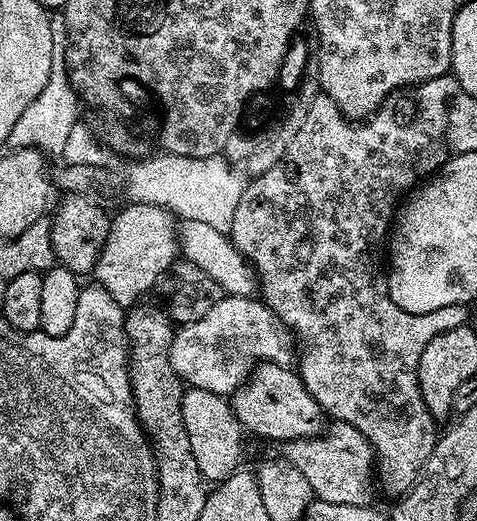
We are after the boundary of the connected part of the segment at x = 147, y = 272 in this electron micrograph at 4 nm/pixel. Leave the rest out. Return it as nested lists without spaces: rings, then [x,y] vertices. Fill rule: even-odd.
[[[129,202],[126,205],[126,208],[117,217],[114,215],[109,221],[109,233],[104,246],[101,248],[97,264],[93,267],[91,276],[92,279],[97,279],[94,281],[103,290],[107,290],[107,294],[111,294],[111,298],[115,298],[117,304],[128,310],[134,307],[142,298],[148,297],[145,295],[156,286],[157,279],[169,267],[169,271],[174,267],[179,256],[179,228],[175,220],[173,224],[172,218],[156,202],[148,204]]]

